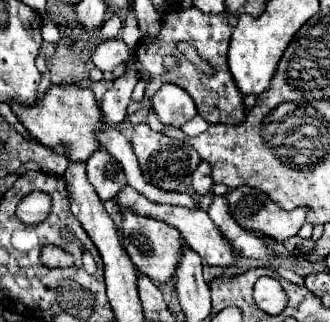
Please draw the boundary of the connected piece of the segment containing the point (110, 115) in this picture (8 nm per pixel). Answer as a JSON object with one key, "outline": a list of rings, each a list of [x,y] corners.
{"outline":[[[127,69],[127,73],[123,77],[115,79],[113,87],[103,95],[103,101],[101,101],[99,107],[101,107],[107,123],[119,125],[119,123],[125,121],[127,107],[129,107],[129,101],[131,101],[131,93],[133,93],[137,81],[139,81],[137,71]]]}

